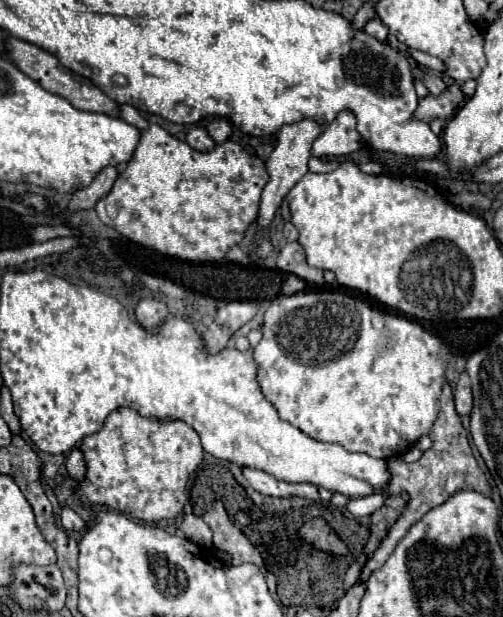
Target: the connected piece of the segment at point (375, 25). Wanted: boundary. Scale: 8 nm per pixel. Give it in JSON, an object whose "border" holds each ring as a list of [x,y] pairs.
{"border":[[[369,20],[369,22],[365,24],[365,32],[367,32],[369,36],[381,40],[381,42],[387,42],[387,36],[389,36],[389,28],[387,28],[381,20]]]}

